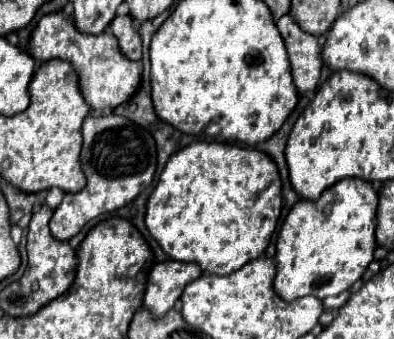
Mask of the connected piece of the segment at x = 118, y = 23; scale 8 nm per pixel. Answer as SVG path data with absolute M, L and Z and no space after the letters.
M115 16L109 30L119 42L121 54L129 60L141 60L141 38L133 26L131 16Z

